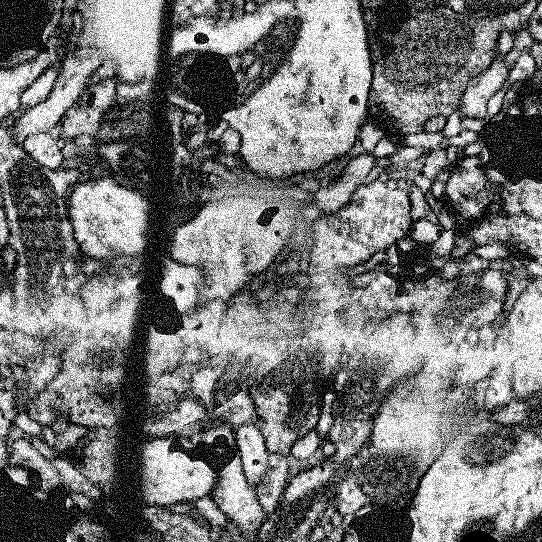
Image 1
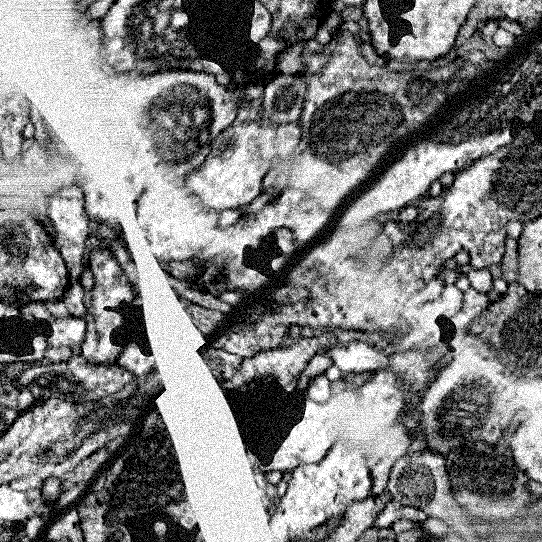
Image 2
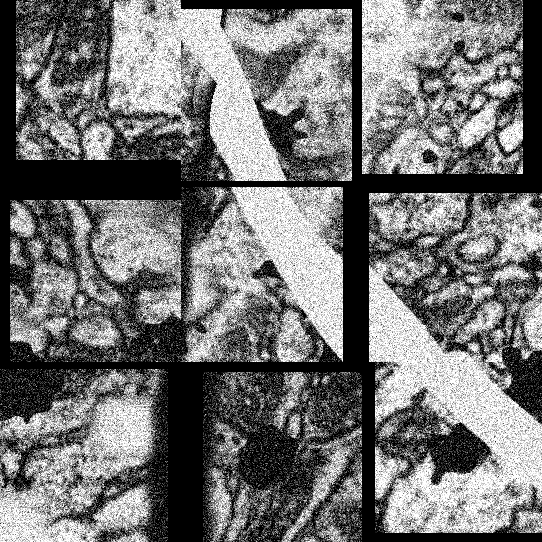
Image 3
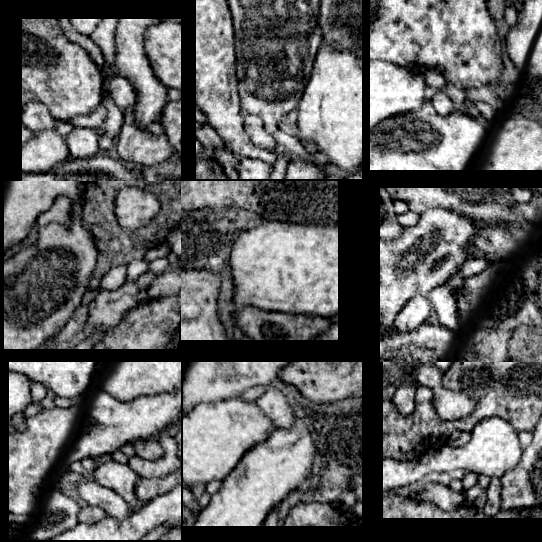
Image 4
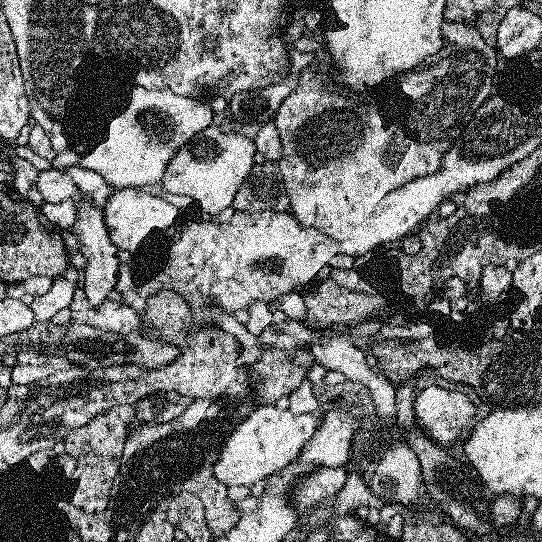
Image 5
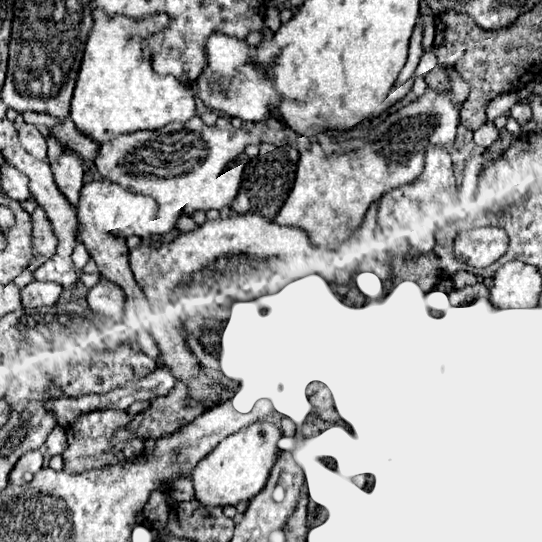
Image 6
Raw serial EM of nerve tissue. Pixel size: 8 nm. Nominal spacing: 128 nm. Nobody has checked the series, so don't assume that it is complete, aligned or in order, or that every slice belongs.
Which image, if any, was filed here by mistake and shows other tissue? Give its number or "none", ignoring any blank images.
none

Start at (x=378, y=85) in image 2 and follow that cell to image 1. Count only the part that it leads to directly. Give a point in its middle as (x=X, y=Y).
(x=234, y=238)

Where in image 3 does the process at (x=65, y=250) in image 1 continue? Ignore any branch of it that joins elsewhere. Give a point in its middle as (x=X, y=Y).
(x=35, y=147)

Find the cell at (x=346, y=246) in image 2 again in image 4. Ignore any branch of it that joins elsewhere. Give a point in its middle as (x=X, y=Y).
(x=145, y=469)

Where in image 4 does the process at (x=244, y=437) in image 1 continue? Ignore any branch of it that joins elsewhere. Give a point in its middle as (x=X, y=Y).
(x=271, y=473)

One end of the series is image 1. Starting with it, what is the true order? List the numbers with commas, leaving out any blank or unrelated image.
1, 3, 6, 4, 5, 2

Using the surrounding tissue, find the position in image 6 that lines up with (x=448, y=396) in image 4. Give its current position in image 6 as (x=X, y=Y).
(x=467, y=237)

